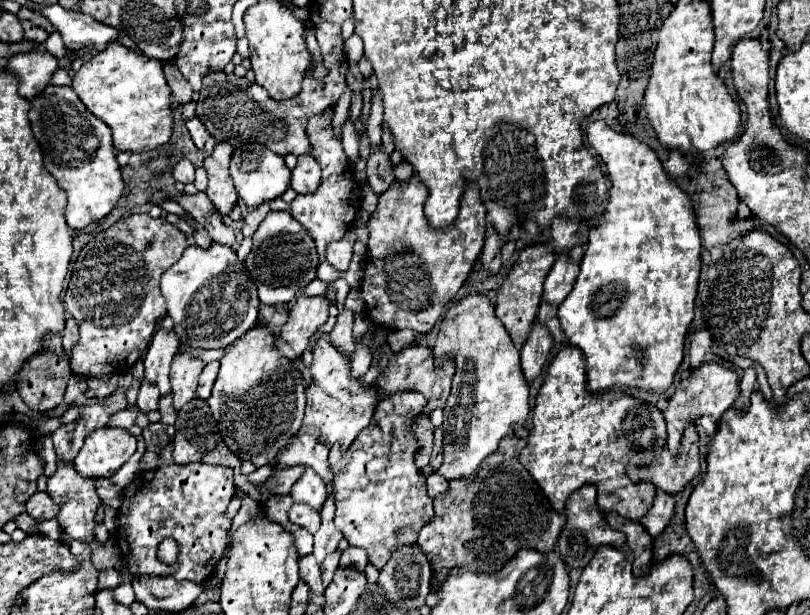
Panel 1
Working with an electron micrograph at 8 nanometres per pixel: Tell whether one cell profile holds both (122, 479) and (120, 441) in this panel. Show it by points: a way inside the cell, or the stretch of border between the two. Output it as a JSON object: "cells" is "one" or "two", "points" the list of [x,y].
{"cells":"two","points":[[109,479],[112,475],[116,475],[116,473],[132,458],[132,455],[137,451],[138,448],[138,439]]}

